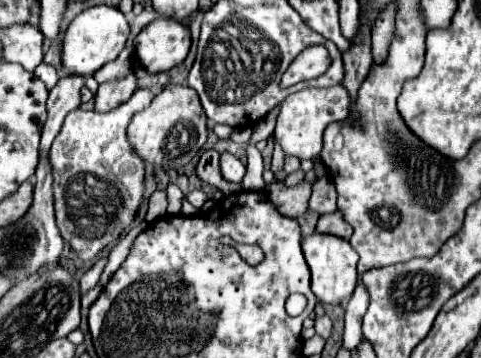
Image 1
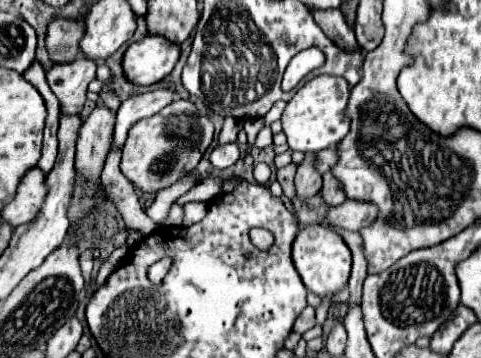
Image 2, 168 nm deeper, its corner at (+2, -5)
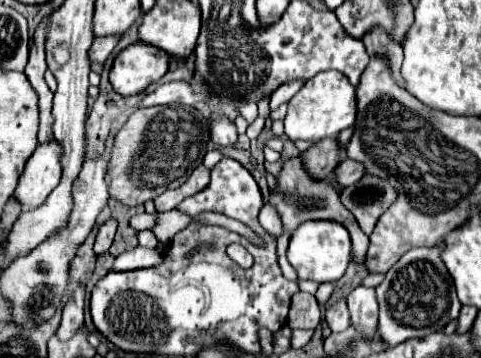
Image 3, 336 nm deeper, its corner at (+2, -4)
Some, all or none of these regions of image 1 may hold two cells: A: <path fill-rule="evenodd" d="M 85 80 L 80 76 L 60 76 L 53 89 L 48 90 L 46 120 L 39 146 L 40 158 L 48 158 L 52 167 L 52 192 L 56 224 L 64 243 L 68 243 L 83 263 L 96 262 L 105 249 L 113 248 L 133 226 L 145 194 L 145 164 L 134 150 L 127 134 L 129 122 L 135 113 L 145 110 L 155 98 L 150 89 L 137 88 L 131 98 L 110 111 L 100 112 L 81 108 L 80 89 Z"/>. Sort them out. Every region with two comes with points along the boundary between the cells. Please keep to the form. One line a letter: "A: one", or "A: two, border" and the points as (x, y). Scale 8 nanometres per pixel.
A: two, border (80, 106), (73, 108), (63, 118), (58, 133), (50, 145), (47, 156)

